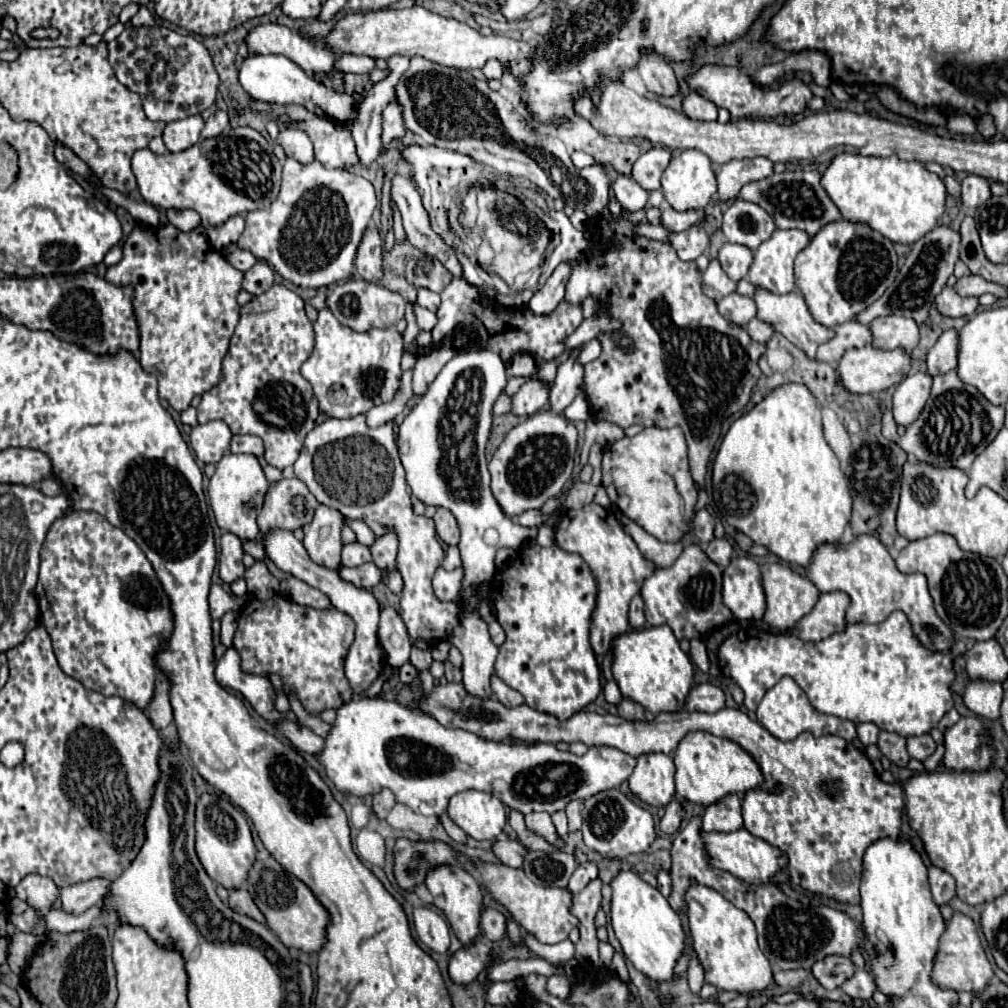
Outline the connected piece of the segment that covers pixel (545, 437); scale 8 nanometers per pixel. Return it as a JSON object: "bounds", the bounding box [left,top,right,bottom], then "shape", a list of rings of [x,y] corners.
{"bounds":[489,348,583,516],"shape":[[[579,348],[569,352],[569,358],[559,364],[557,378],[551,390],[551,408],[537,412],[509,430],[503,444],[495,450],[489,462],[491,484],[495,484],[495,500],[507,516],[519,516],[525,510],[541,508],[545,500],[559,496],[571,480],[573,456],[577,448],[577,430],[563,416],[563,410],[582,391],[583,364],[579,362]]]}

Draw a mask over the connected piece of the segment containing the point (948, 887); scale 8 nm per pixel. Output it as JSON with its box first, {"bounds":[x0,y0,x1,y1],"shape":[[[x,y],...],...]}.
{"bounds":[929,866,955,906],"shape":[[[929,866],[929,884],[931,884],[931,894],[933,900],[941,906],[947,904],[955,896],[955,880],[949,876],[945,870],[937,866]]]}

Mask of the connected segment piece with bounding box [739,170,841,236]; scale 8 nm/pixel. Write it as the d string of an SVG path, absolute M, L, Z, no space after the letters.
M817 170L773 174L765 180L751 182L745 188L741 188L739 198L747 202L755 202L763 210L767 210L773 216L777 228L799 228L799 230L805 230L809 236L815 236L821 226L841 220L839 208L833 204L829 194L823 190L819 180L821 180L821 174Z

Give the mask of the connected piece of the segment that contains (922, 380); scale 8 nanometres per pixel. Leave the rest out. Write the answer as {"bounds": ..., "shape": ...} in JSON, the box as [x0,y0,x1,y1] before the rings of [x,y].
{"bounds":[893,372,933,426],"shape":[[[917,372],[917,374],[909,374],[895,388],[893,418],[897,424],[909,426],[917,420],[917,416],[921,414],[927,398],[929,398],[931,382],[933,382],[933,378],[927,372]]]}

